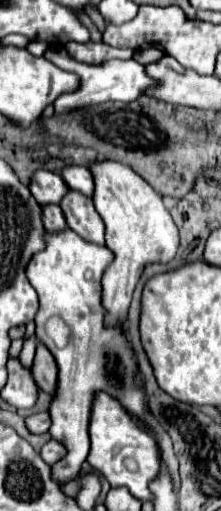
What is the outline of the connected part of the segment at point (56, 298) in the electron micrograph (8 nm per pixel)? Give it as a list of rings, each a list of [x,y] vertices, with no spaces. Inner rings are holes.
[[[65,229],[65,233],[49,233],[49,247],[45,247],[41,253],[33,255],[33,261],[29,265],[27,277],[29,283],[33,285],[33,289],[39,295],[39,313],[35,317],[37,323],[37,339],[51,349],[57,365],[59,365],[59,385],[57,385],[57,397],[53,397],[49,413],[51,413],[51,437],[61,441],[69,453],[65,459],[61,459],[59,463],[53,465],[53,479],[59,481],[69,481],[73,477],[77,477],[77,473],[81,471],[83,461],[87,459],[89,453],[89,415],[93,409],[93,401],[97,393],[109,393],[113,399],[121,401],[121,405],[125,405],[125,409],[129,409],[129,413],[133,413],[135,417],[139,417],[149,429],[153,429],[153,435],[157,437],[161,451],[173,449],[171,447],[171,439],[167,437],[167,433],[161,429],[161,425],[151,417],[151,411],[147,407],[147,397],[145,397],[145,387],[143,387],[143,375],[139,371],[139,363],[135,357],[135,351],[131,347],[131,341],[127,337],[127,329],[125,325],[105,325],[105,307],[101,303],[101,277],[105,273],[105,269],[113,263],[113,253],[107,247],[99,247],[93,243],[85,243],[77,233],[73,233],[71,229]],[[50,321],[54,325],[67,323],[71,329],[71,339],[64,347],[57,347],[53,339],[47,335],[45,325]]]

